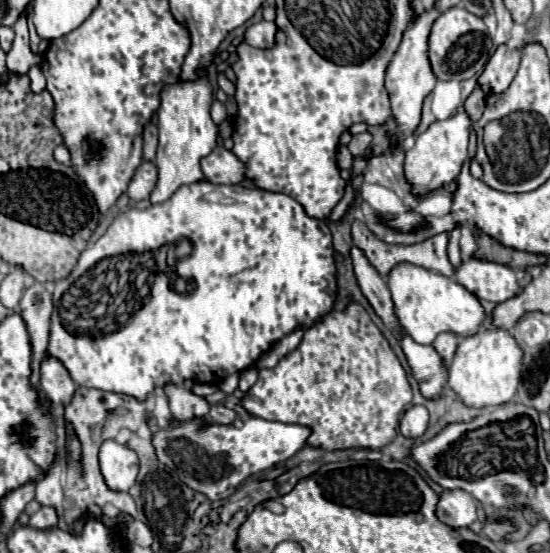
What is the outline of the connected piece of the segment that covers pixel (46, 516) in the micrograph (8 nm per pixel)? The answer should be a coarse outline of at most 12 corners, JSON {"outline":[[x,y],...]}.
{"outline":[[41,507],[31,515],[35,529],[53,527],[59,517],[53,507]]}

